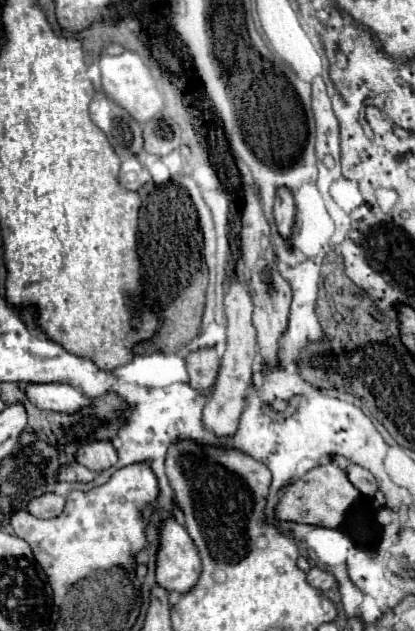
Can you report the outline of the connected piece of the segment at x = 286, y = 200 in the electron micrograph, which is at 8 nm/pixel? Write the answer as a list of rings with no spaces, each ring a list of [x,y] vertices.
[[[280,186],[276,190],[276,200],[274,200],[274,218],[276,218],[276,226],[278,232],[288,238],[292,224],[294,224],[294,214],[296,214],[296,204],[294,204],[294,196],[286,186]]]

